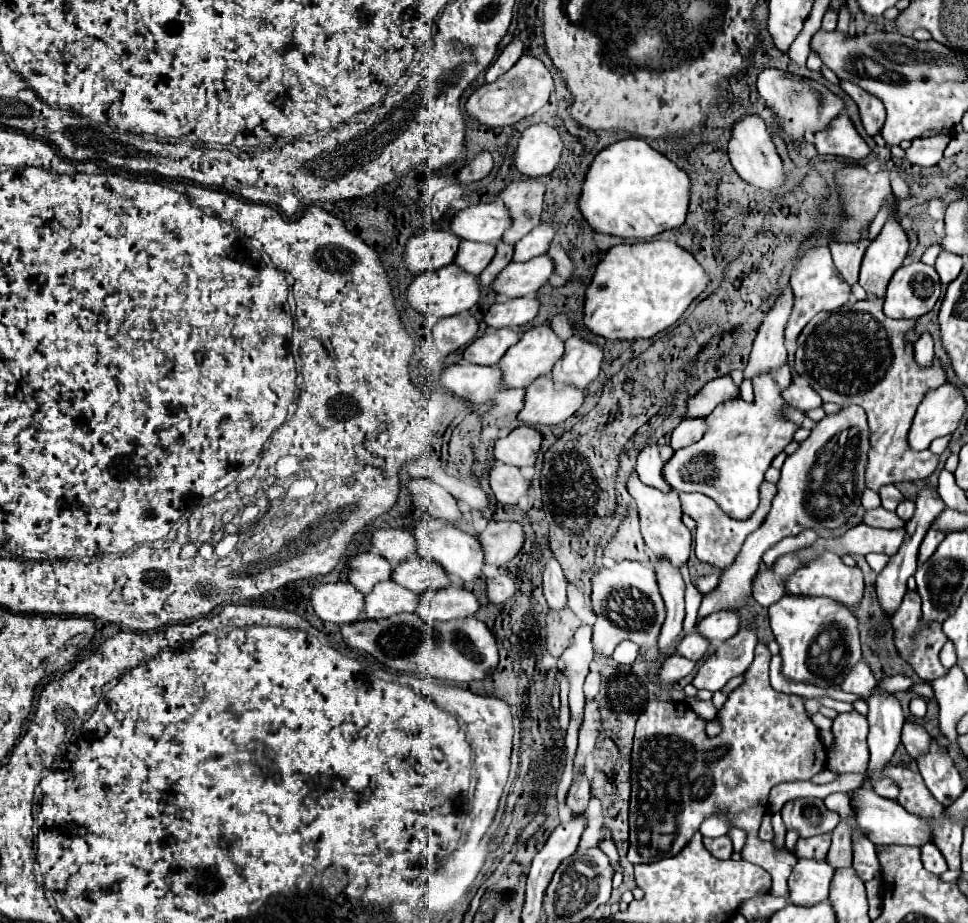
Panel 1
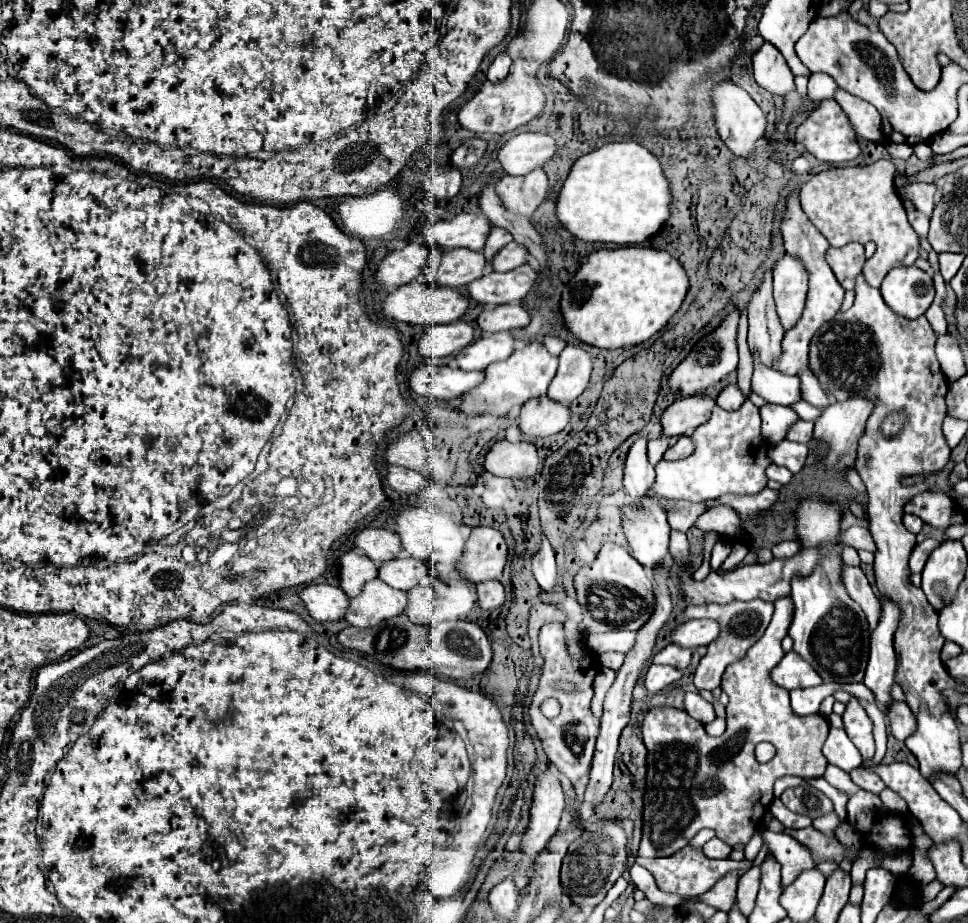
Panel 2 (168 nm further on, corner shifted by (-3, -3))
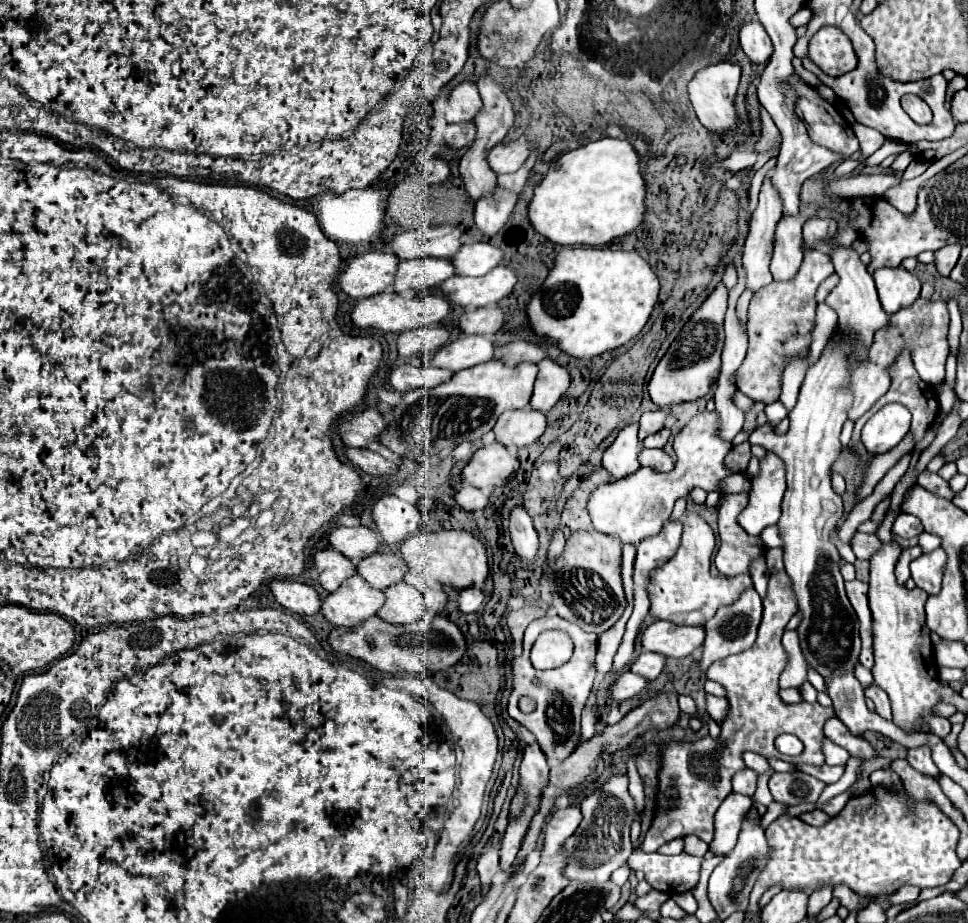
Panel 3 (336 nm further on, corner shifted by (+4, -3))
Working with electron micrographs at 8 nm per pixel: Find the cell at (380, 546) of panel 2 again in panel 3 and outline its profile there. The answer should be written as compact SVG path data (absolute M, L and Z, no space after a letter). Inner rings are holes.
M335 526L329 534L329 542L333 548L337 548L343 556L347 556L353 562L361 562L365 556L371 556L379 550L381 540L379 534L367 526Z

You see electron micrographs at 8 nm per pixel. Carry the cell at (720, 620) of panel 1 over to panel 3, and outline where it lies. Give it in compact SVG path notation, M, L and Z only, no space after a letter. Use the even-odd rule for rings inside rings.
M657 620L641 632L645 652L657 652L667 658L685 658L705 640L703 626L679 626L669 620Z

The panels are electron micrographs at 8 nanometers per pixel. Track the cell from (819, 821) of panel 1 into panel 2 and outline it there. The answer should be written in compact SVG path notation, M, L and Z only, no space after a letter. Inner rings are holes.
M808 784L796 786L796 788L786 788L782 792L780 800L792 812L806 814L810 818L818 818L818 816L822 816L822 814L832 810L832 802L820 790L816 790L816 788L808 786Z

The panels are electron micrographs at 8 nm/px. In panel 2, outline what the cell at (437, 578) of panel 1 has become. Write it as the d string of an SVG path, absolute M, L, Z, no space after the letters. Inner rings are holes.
M396 558L378 566L378 578L396 590L408 590L422 582L430 568L416 558Z

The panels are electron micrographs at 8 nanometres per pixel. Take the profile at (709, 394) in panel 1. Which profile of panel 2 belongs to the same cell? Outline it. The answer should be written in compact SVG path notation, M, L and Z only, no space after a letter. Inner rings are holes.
M688 396L672 402L660 416L664 436L690 436L692 428L696 430L704 424L714 408L714 400L702 396Z

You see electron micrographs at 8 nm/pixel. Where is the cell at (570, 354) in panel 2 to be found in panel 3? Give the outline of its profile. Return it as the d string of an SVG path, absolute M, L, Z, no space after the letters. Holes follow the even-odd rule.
M545 358L537 362L539 376L535 380L535 392L531 396L531 408L549 412L571 384L571 374L567 368L559 366L555 360Z

